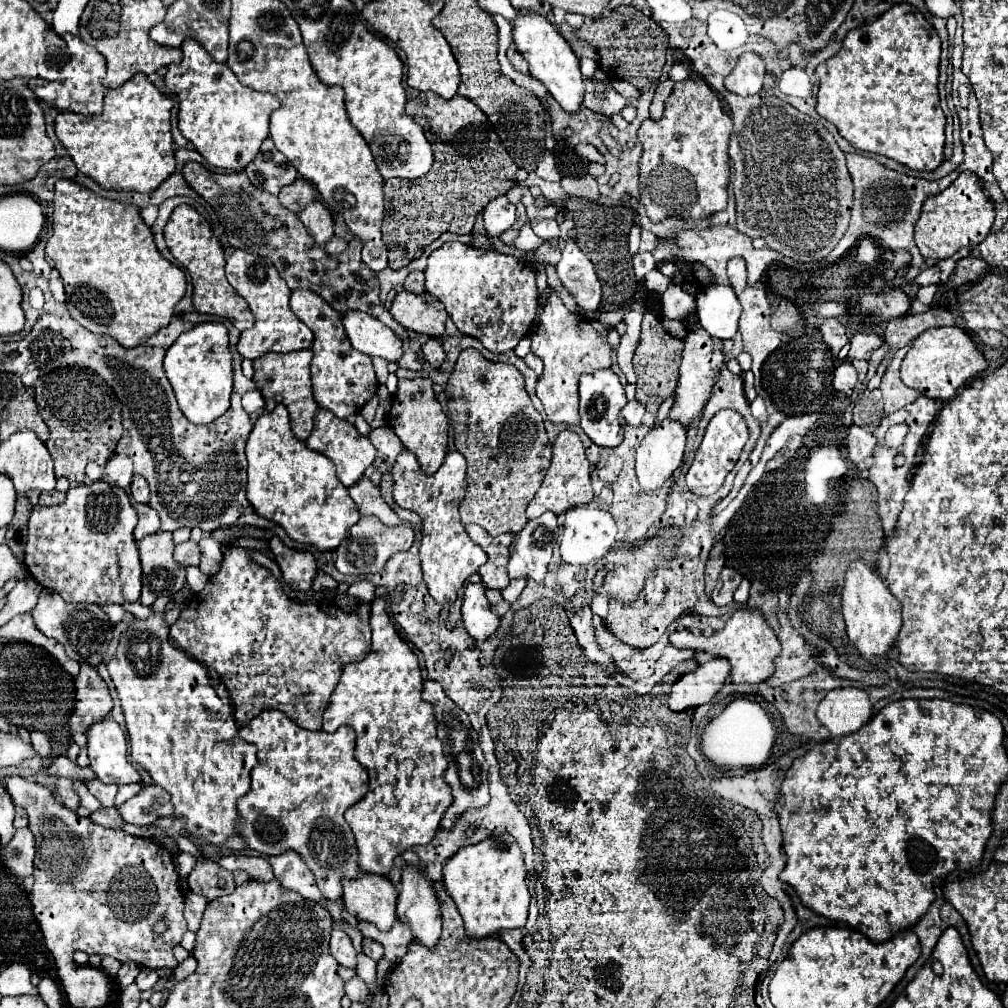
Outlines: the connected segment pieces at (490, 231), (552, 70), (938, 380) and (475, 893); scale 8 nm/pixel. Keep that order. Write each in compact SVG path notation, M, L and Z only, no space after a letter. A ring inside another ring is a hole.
M495 197L485 207L485 231L489 237L499 237L515 223L515 205L507 201L507 197Z
M531 9L519 11L519 15L511 21L511 25L513 25L511 29L513 45L527 59L529 73L549 89L549 93L567 113L575 113L583 103L585 85L583 85L583 75L579 71L579 59L575 57L569 43L557 33L553 23L549 23L543 15Z
M953 325L953 327L929 329L913 341L909 353L901 363L901 379L907 387L919 389L919 393L923 393L925 397L947 401L965 381L969 381L971 377L975 377L985 369L987 369L987 359L979 351L977 343L971 339L969 333Z
M509 835L489 837L477 845L461 847L443 865L443 885L465 921L467 937L481 939L501 929L521 929L527 923L531 895L525 883L525 865L521 849L517 849L517 843Z

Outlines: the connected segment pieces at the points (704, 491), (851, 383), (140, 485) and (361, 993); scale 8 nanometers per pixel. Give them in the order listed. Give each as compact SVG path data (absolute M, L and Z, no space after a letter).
M721 409L707 425L707 431L705 431L705 437L695 453L695 459L693 459L693 465L689 467L685 479L687 479L687 485L689 489L695 493L695 495L711 495L715 493L727 473L735 467L745 443L749 439L749 429L747 429L747 423L743 419L741 413L737 413L735 409Z
M845 361L845 363L841 363L841 365L837 367L837 371L835 371L833 387L835 387L837 391L845 393L845 395L851 395L853 389L855 389L855 385L857 385L857 381L859 381L859 379L857 379L855 367L853 367L849 361Z
M133 477L133 481L131 481L131 497L137 503L147 503L149 501L149 485L147 485L145 479Z
M357 975L345 981L345 993L347 993L347 997L349 997L351 1001L359 1001L359 1003L369 997L367 985L365 985Z

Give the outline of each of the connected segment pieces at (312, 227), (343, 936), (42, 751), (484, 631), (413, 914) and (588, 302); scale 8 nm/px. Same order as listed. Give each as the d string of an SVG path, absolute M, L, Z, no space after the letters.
M317 201L307 205L301 213L299 213L307 233L319 243L319 247L325 249L325 245L333 239L333 219L331 213Z
M333 929L329 949L331 949L331 955L335 957L335 961L339 965L343 965L343 967L355 967L357 965L357 953L353 949L349 935L343 929Z
M30 731L31 741L35 749L46 760L52 760L52 742L50 738L40 731Z
M483 583L465 585L461 613L467 633L477 641L487 641L501 627L501 617L491 611L491 603L485 595Z
M407 865L401 877L397 919L413 931L413 941L433 949L441 935L439 901L423 869Z
M567 239L563 243L561 261L557 263L557 275L561 283L573 293L581 311L587 315L595 315L601 301L601 283L597 279L593 263L573 239Z

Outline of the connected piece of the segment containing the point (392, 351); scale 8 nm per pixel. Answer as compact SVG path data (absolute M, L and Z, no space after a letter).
M349 311L343 315L345 333L355 349L371 357L383 357L387 361L397 361L403 353L401 339L383 325L377 317L361 311Z

